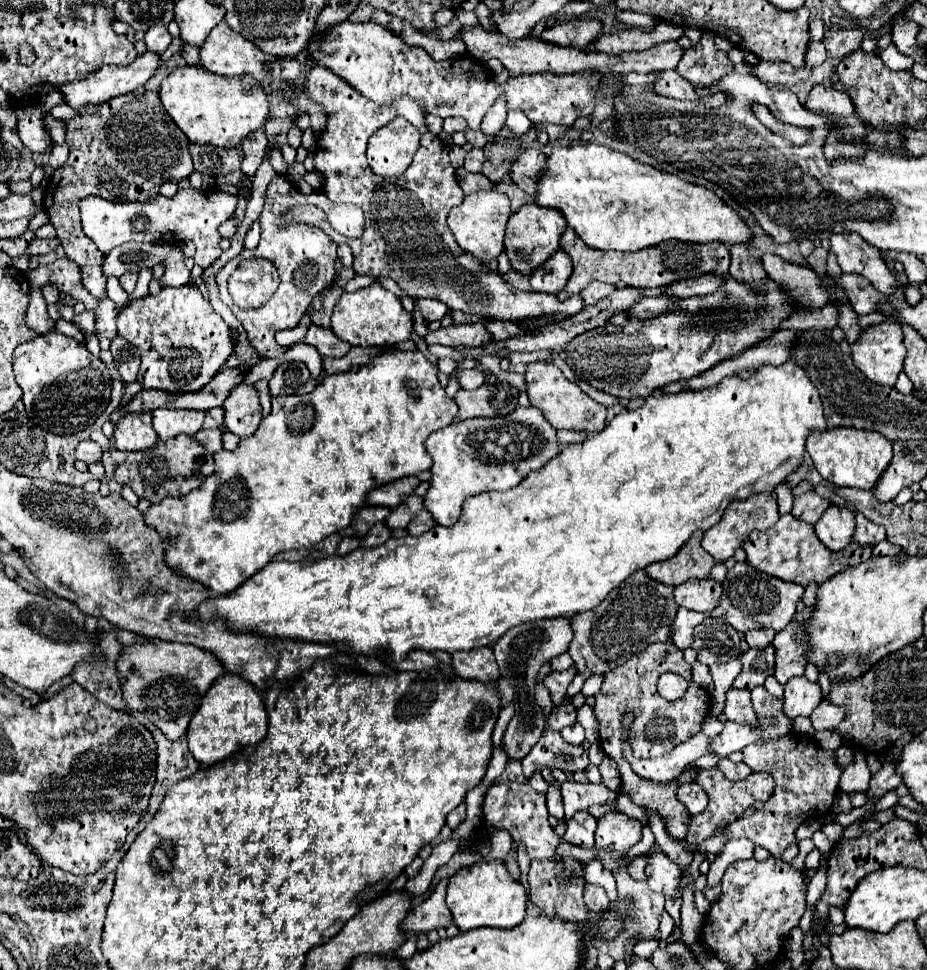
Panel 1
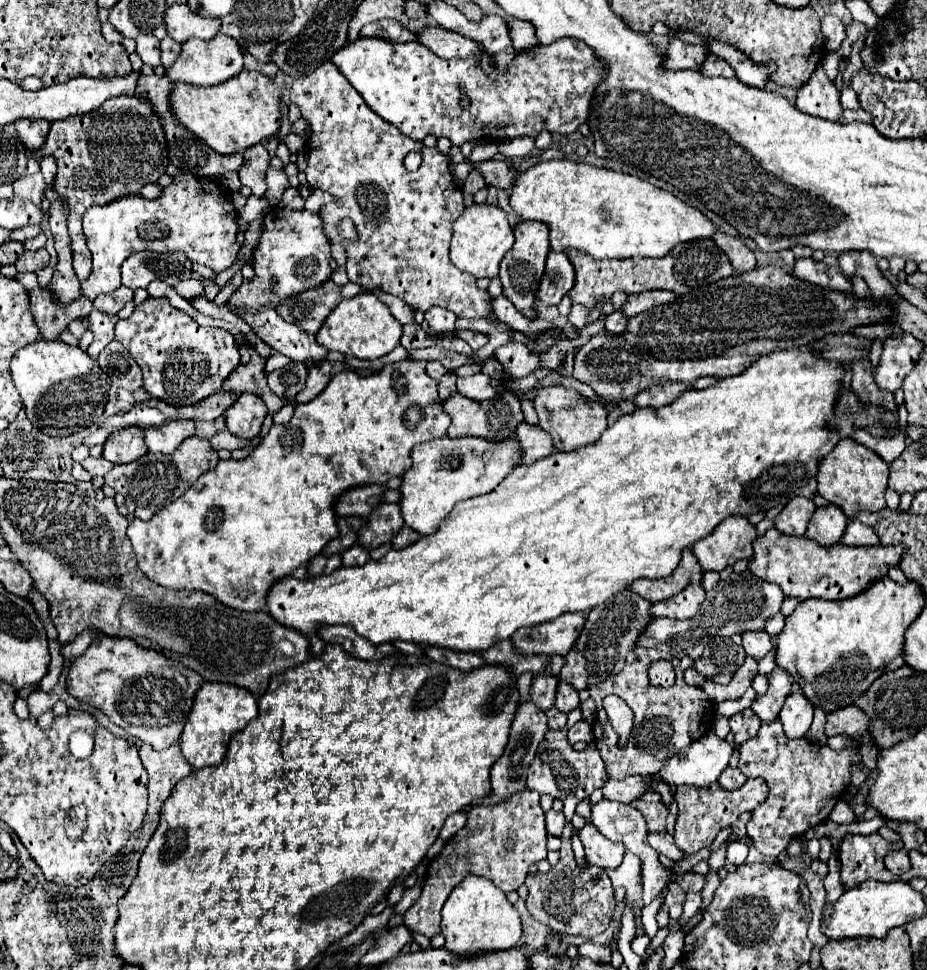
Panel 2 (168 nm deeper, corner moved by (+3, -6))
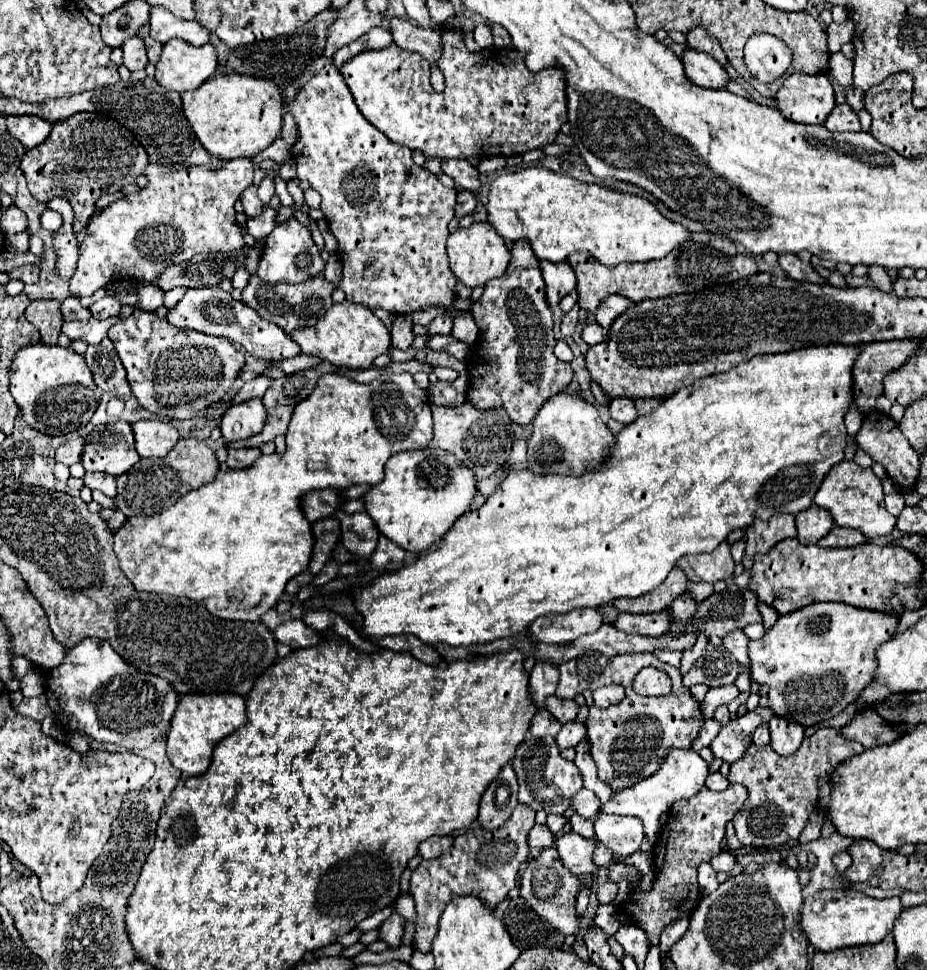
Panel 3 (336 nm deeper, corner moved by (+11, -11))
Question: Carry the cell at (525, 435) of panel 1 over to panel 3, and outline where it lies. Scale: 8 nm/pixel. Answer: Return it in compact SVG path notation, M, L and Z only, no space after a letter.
M422 449L392 455L384 467L384 479L366 491L364 507L384 537L392 539L404 551L424 553L432 549L446 535L446 531L454 525L454 521L470 507L474 495L476 495L476 477L468 467L456 465L456 457L448 455L446 451Z

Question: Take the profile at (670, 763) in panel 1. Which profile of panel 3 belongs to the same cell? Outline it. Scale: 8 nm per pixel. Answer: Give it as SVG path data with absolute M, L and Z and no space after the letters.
M582 789L582 791L578 791L578 793L572 797L570 807L572 807L580 817L594 819L596 813L598 813L598 809L600 809L600 799L594 795L594 791Z

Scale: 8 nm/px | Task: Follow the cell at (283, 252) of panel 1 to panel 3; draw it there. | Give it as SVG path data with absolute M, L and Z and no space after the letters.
M290 217L286 223L276 225L274 231L266 237L266 245L260 257L258 277L268 283L300 283L312 275L320 275L324 271L324 261L320 257L318 247L312 241L312 235L308 227L298 223L294 217Z

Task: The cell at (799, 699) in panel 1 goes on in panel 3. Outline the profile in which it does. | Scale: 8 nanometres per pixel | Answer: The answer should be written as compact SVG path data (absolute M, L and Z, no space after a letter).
M776 715L770 719L768 727L770 727L770 745L776 749L776 753L792 755L798 751L804 737L804 727L788 723L788 719L776 719Z

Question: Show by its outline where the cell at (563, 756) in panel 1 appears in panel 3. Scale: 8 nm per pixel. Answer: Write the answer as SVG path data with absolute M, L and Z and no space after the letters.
M526 737L518 745L518 753L512 761L512 767L518 777L518 803L528 805L532 811L546 811L548 815L562 815L570 807L570 799L576 791L582 789L582 775L572 761L560 757L554 737Z

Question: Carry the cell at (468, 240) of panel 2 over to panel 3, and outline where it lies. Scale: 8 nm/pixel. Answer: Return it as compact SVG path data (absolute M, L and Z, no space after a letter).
M474 223L468 229L458 229L448 237L448 259L450 259L450 269L452 273L458 277L458 281L462 281L468 287L478 287L478 285L486 285L490 279L502 277L508 261L510 261L510 251L504 245L504 239L500 239L496 235L496 231L492 231L488 227L488 223Z

